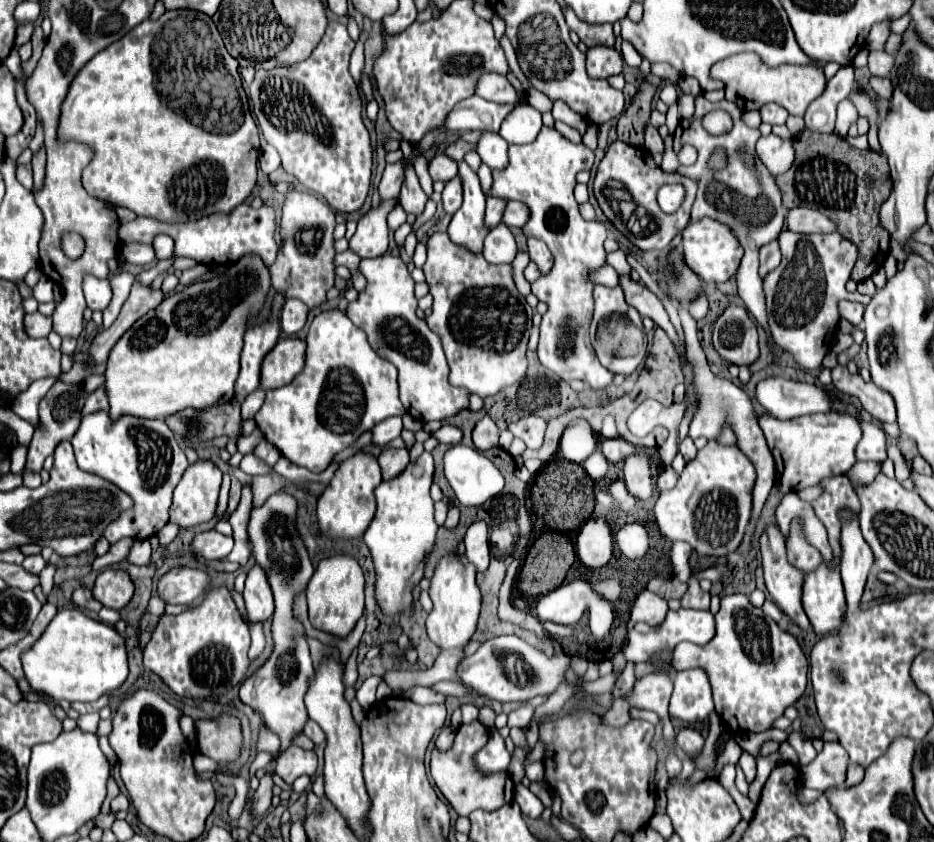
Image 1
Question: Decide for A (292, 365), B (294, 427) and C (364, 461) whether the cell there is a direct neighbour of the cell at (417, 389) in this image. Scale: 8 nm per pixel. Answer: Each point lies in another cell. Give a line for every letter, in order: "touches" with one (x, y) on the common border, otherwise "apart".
A: apart
B: touches (381, 357)
C: apart

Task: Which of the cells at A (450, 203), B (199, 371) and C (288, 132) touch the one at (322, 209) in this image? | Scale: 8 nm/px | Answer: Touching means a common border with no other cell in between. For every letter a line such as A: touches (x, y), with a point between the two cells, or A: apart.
A: apart
B: touches (270, 276)
C: touches (316, 195)

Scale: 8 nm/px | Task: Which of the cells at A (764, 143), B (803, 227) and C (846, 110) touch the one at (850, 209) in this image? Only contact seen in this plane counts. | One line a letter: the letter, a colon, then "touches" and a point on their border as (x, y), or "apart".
A: touches (793, 160)
B: touches (817, 211)
C: touches (840, 135)

